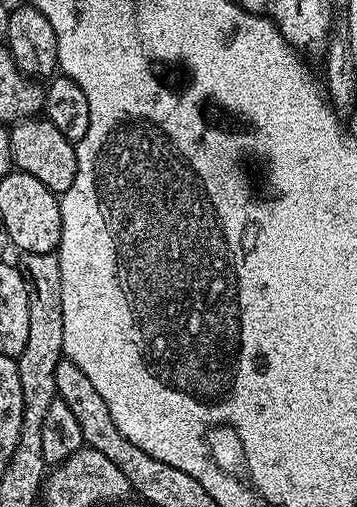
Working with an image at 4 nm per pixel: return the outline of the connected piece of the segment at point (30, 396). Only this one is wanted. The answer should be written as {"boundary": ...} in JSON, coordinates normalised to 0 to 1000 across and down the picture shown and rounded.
{"boundary":[[[87,499],[62,511],[59,531],[87,572],[81,667],[45,710],[62,771],[62,826],[118,844],[137,799],[160,787],[154,732],[176,704],[179,617],[171,613],[168,519],[162,505],[146,499]]]}

